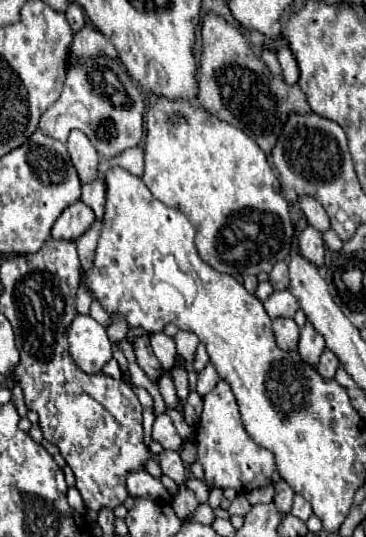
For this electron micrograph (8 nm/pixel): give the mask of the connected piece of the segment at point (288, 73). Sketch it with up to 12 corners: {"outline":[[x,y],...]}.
{"outline":[[292,49],[278,51],[284,81],[294,85],[300,69]]}

